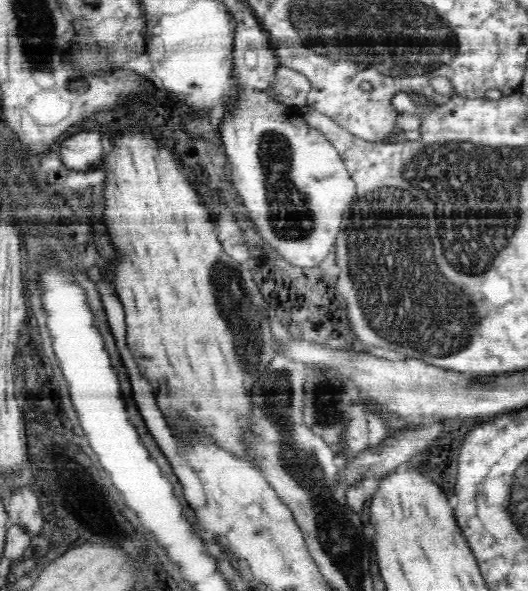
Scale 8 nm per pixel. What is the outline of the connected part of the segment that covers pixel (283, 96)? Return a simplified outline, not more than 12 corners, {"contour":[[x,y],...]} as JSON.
{"contour":[[282,65],[270,85],[291,109],[306,105],[311,82]]}

